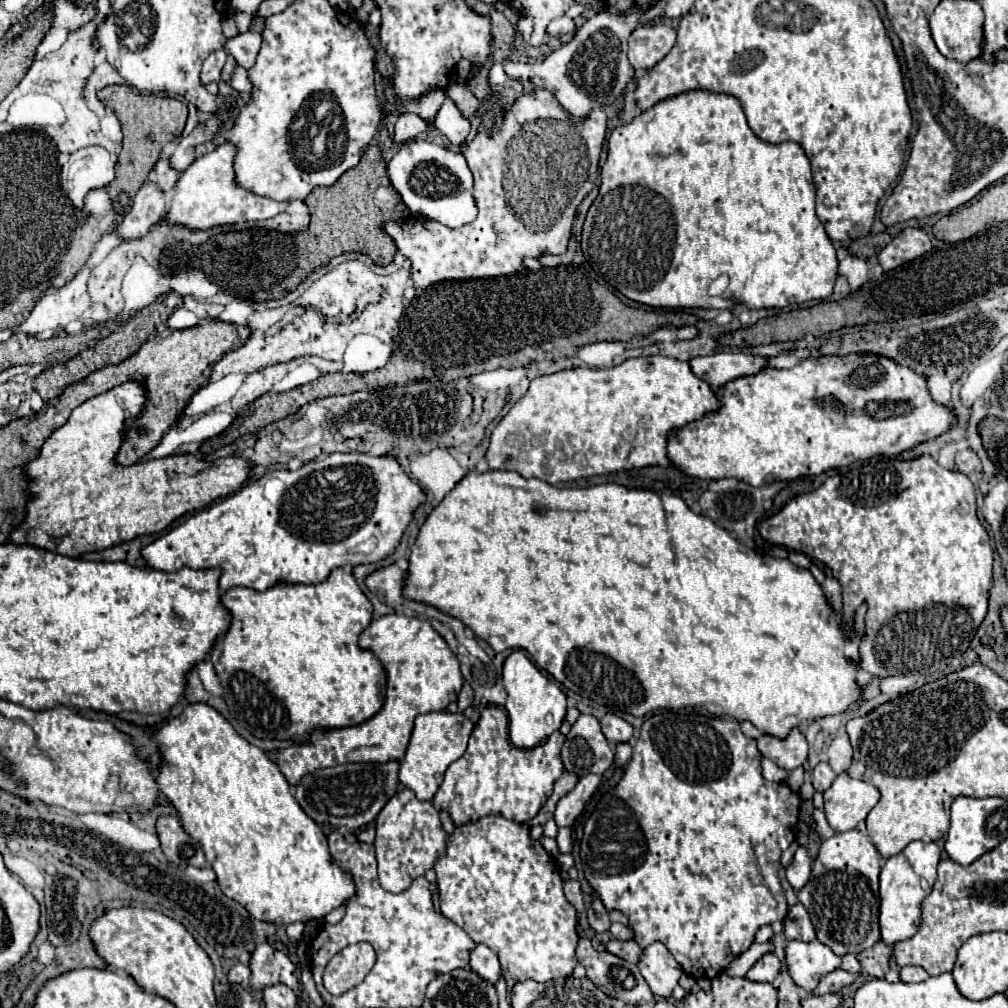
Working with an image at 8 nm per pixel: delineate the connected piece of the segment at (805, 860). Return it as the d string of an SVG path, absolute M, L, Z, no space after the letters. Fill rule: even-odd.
M799 846L791 864L787 866L787 882L793 886L795 892L799 892L807 884L809 876L811 876L811 860L807 856L807 850Z

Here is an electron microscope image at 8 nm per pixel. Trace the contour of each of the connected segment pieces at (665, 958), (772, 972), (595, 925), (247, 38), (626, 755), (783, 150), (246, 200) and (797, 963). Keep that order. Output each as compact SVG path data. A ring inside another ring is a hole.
M653 942L653 946L643 948L643 954L641 954L637 966L639 966L643 978L647 980L651 992L659 998L669 998L683 974L681 966L675 962L673 954L661 942Z
M771 952L771 954L765 954L763 958L759 958L751 970L745 974L747 980L753 980L753 982L773 982L775 976L779 974L781 970L781 962L779 958Z
M593 898L591 906L587 910L587 920L595 932L607 932L609 930L611 922L609 922L609 916L607 916L607 910L605 910L601 898Z
M249 30L245 34L239 34L239 36L227 40L227 54L231 54L237 60L237 64L243 68L253 66L259 48L261 48L261 34L259 32Z
M627 742L617 744L617 750L615 750L615 768L623 768L629 760L631 760L631 746Z
M693 90L687 94L679 94L679 98L669 98L667 102L659 102L641 114L629 124L623 124L613 130L609 144L607 144L607 160L601 168L601 188L599 196L591 204L585 226L583 226L583 240L581 248L585 260L591 268L603 278L607 272L607 282L619 290L623 296L647 304L651 308L719 308L731 310L735 304L745 304L747 308L785 308L791 304L803 304L809 300L825 300L833 294L833 284L837 280L837 256L835 248L825 234L823 224L815 214L815 188L811 182L811 166L803 152L803 148L795 142L781 142L781 144L765 144L761 142L747 124L743 108L737 98L729 94L713 94L705 90ZM719 274L729 274L727 290L711 298L707 294L709 284L719 278Z
M229 142L217 146L213 152L197 158L177 180L173 200L167 208L167 222L171 226L183 226L187 230L209 230L217 226L237 226L249 220L267 220L287 208L287 202L275 202L271 198L259 198L239 186L233 176L235 146Z
M791 940L785 952L787 952L785 964L793 982L807 992L815 990L821 976L833 972L841 964L841 958L819 940L813 942Z

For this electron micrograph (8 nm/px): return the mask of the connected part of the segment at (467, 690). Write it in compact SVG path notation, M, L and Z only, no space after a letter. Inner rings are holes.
M465 682L463 688L461 688L461 692L459 692L459 700L457 700L459 712L465 712L465 710L471 706L471 702L473 702L473 690L471 690L471 686L467 686L467 682Z

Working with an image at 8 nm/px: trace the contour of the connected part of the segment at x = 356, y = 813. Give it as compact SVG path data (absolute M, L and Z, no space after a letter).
M369 762L369 764L341 764L333 768L321 768L307 774L295 788L295 800L309 818L317 824L329 824L335 828L359 830L371 824L387 800L397 792L399 762Z

